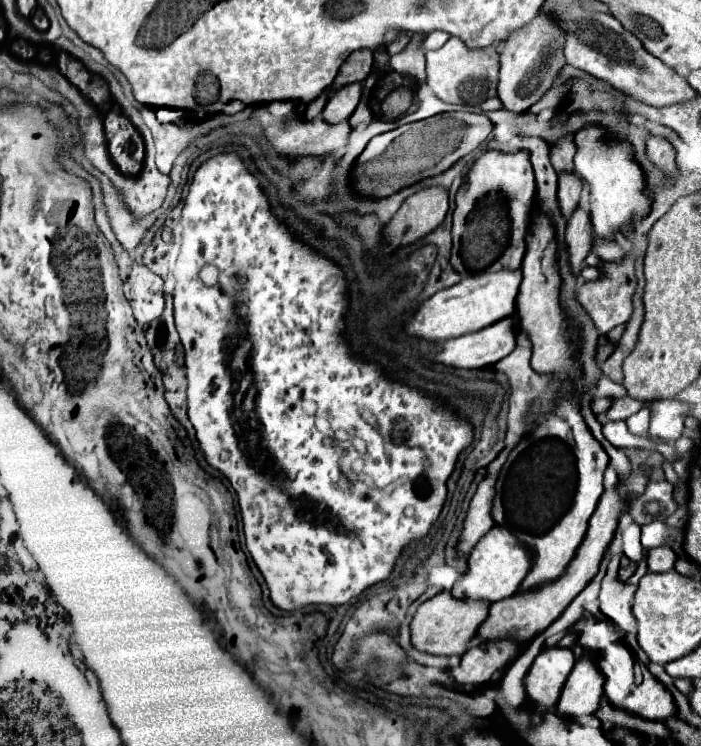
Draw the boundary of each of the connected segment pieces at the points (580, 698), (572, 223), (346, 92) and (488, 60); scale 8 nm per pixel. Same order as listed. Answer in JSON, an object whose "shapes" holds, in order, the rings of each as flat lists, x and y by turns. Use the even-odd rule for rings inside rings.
{"shapes":[[[578,656,556,704,556,714,564,720,594,714,602,698,602,674,586,656]],[[576,210,566,226,566,246,570,254,570,266,572,274,578,276,580,268,584,264,584,258,588,256,592,248,592,230,590,230,590,218,584,210]],[[348,84,342,86,324,106,322,120,328,124,338,124,350,118,350,114,356,110,360,102,360,84]],[[450,38,442,48,426,52,426,72,428,72,426,84,440,100,448,104,476,106,486,98,494,98,498,70,500,70,500,54,496,48,486,48,486,52,470,52,470,48,466,48,458,38]]]}

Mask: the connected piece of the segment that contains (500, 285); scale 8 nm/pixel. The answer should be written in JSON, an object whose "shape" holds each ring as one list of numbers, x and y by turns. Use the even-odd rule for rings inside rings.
{"shape":[[484,272,478,276,462,278,458,284,436,292,424,300,414,316,406,322,404,334,428,342,442,342,466,332,478,332,502,318,508,318,516,310,516,296,522,282,522,272]]}

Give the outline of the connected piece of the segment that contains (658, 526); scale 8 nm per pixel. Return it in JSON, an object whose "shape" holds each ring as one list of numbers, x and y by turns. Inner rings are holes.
{"shape":[[650,522,642,526,642,546,652,548,652,546,672,546,676,554,684,556,682,550,682,532,670,530,664,522]]}

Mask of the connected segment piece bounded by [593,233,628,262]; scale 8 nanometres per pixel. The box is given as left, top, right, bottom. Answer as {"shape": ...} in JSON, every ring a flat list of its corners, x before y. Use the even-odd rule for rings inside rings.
{"shape":[[593,233,593,248,597,251,603,261,618,262,626,255,626,249,617,240,600,239],[619,242,620,246,617,246]]}

